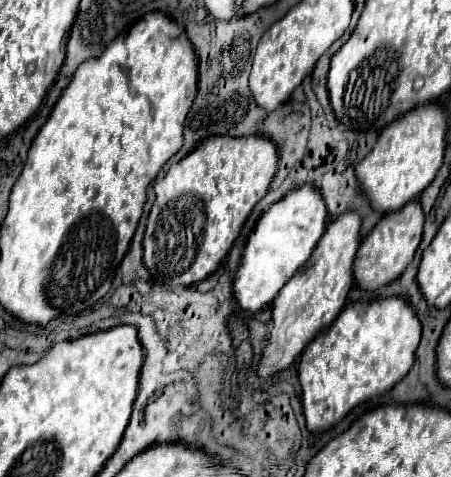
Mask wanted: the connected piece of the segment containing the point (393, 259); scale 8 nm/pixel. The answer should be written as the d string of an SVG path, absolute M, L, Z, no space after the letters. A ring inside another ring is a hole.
M410 201L404 209L396 211L396 213L388 213L384 215L378 225L368 233L368 237L362 241L356 259L354 259L354 281L358 285L358 289L364 291L374 291L380 289L384 285L388 285L390 281L398 279L404 269L408 267L408 263L412 261L420 239L422 239L422 227L424 227L424 213L418 201Z

